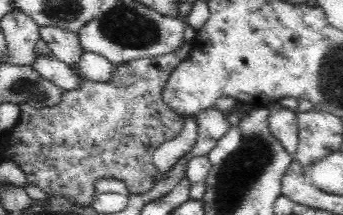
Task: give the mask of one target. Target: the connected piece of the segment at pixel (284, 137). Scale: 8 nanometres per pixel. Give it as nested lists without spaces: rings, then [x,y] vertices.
[[[277,100],[267,106],[267,109],[270,113],[268,117],[270,134],[278,139],[280,144],[294,156],[299,141],[296,110],[284,108]]]

